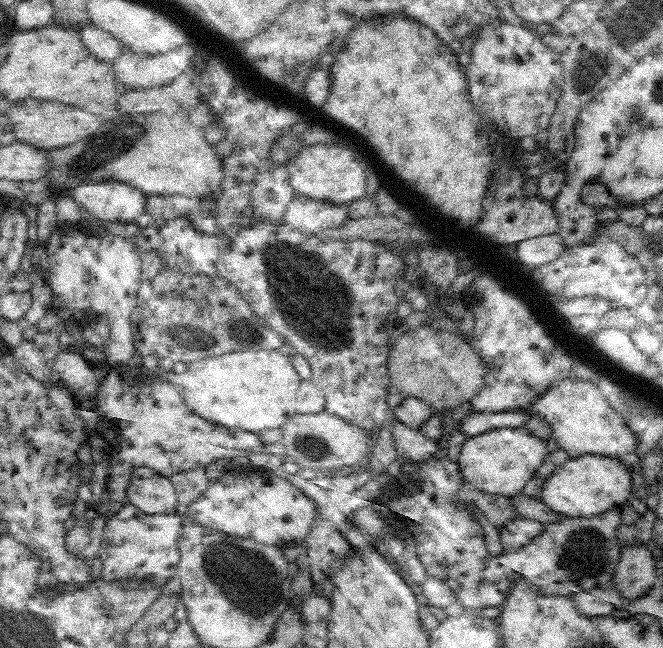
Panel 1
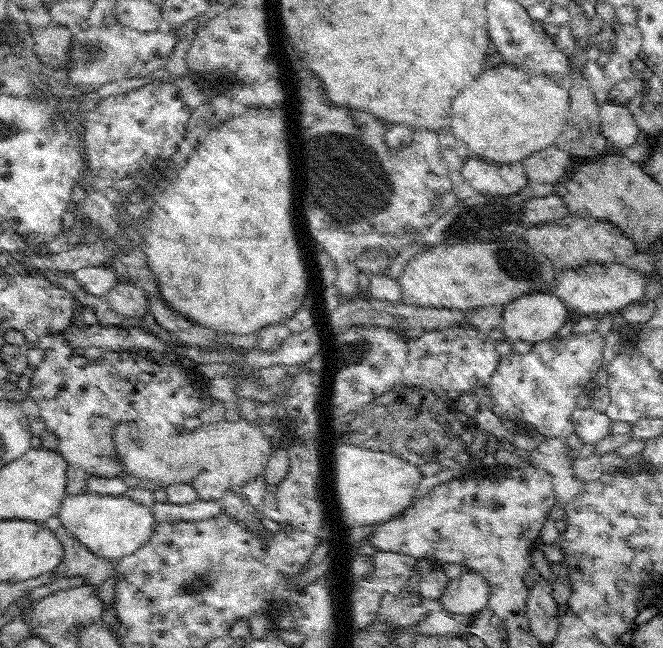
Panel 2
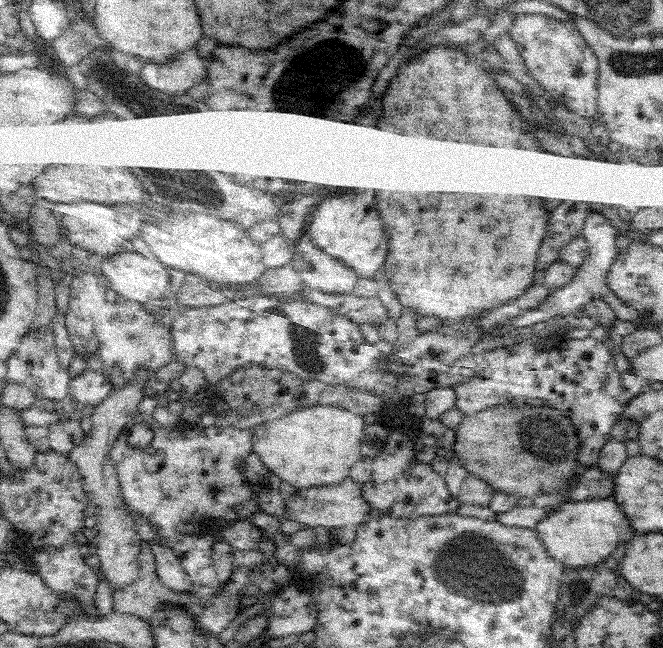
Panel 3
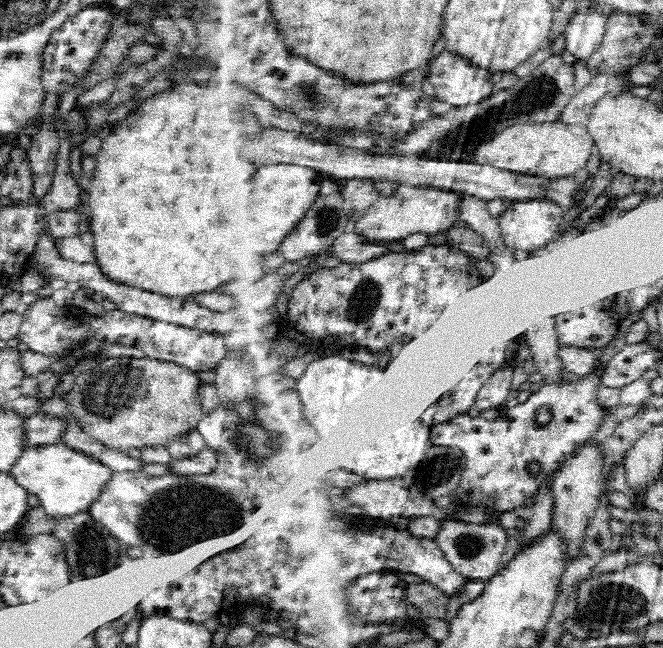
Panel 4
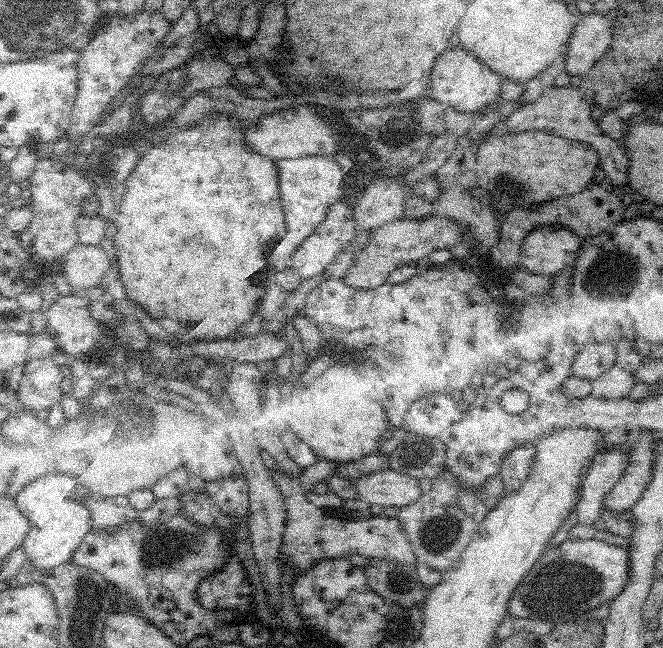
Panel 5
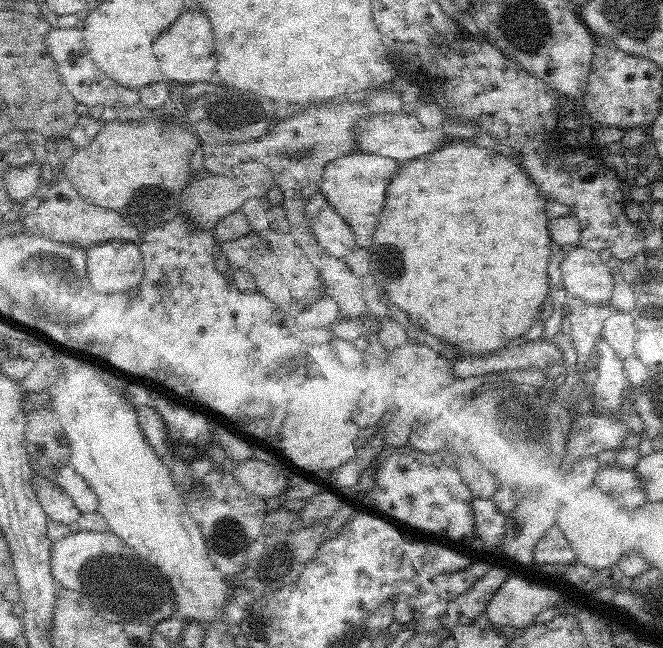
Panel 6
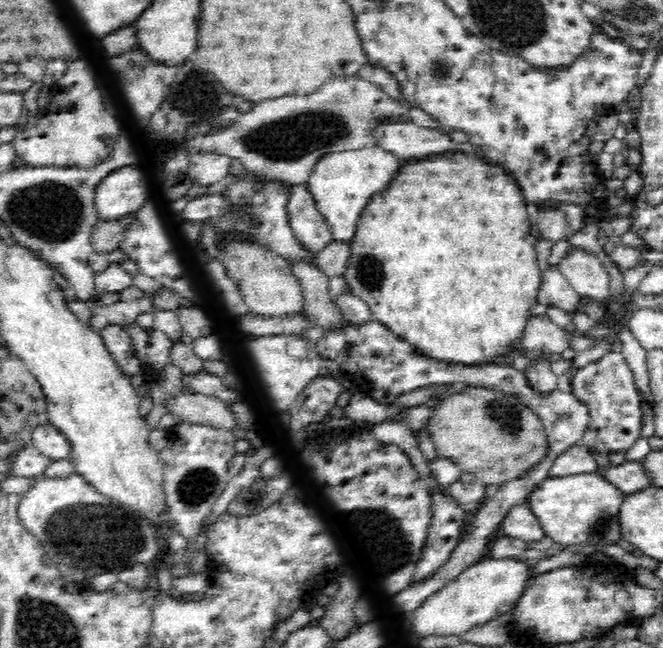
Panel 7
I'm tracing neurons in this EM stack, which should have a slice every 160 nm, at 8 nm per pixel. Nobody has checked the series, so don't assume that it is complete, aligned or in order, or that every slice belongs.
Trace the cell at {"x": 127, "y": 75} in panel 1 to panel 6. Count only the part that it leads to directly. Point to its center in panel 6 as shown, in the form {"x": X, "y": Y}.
{"x": 184, "y": 52}

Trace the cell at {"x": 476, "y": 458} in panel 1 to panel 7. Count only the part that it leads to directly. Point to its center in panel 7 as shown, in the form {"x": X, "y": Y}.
{"x": 579, "y": 509}

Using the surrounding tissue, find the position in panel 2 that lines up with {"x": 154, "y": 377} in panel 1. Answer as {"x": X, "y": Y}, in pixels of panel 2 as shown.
{"x": 455, "y": 484}

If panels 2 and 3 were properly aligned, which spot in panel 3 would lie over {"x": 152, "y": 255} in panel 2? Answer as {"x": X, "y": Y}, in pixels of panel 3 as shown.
{"x": 534, "y": 229}

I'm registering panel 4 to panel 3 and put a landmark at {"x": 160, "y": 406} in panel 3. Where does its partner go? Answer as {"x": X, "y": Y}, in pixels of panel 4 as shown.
{"x": 526, "y": 395}

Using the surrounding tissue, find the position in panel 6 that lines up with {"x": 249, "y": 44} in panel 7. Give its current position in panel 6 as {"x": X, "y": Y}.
{"x": 267, "y": 53}

